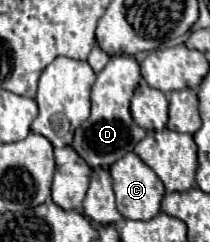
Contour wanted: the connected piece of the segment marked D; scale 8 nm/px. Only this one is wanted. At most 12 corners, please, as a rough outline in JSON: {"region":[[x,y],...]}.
{"region":[[116,55],[92,85],[92,113],[72,147],[92,167],[134,151],[130,115],[142,75]]}

